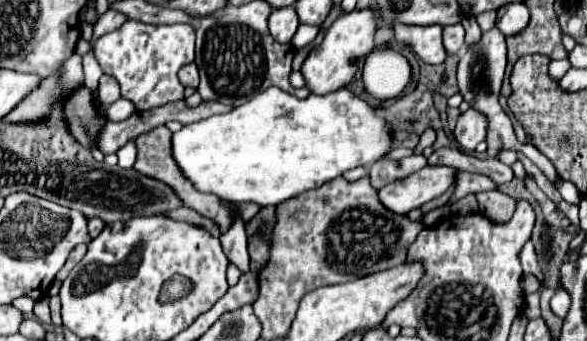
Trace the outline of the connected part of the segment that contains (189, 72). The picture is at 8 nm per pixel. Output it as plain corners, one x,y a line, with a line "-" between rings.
194,63
184,65
184,67
180,69
178,77
180,77
180,83
182,83
184,87
194,87
194,89
198,87
198,69
196,69

